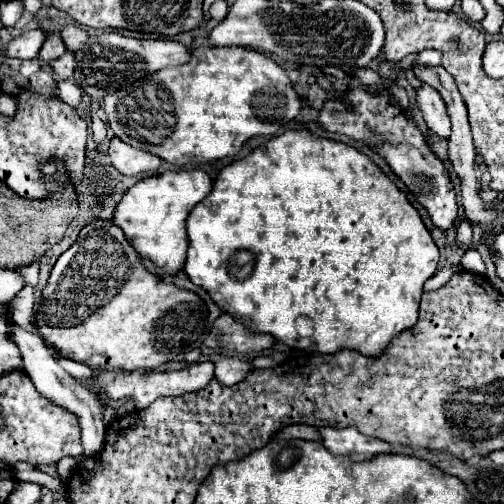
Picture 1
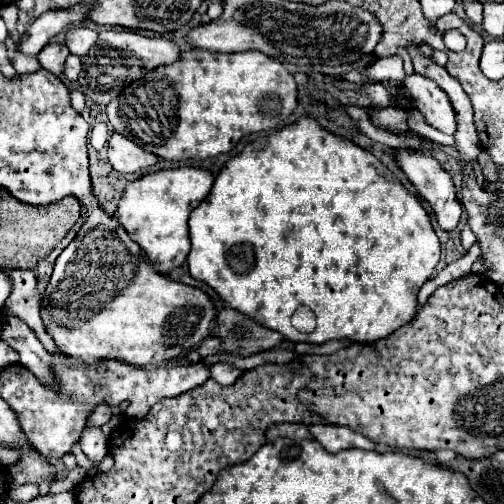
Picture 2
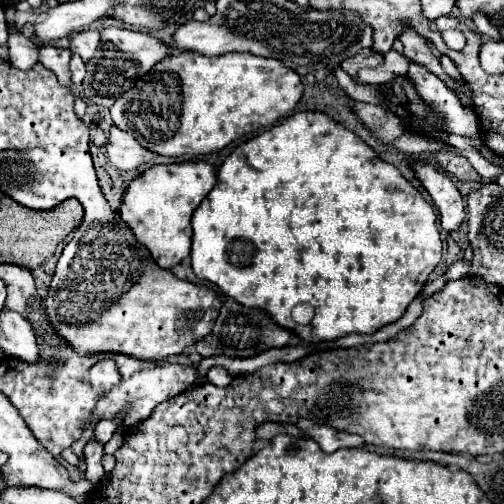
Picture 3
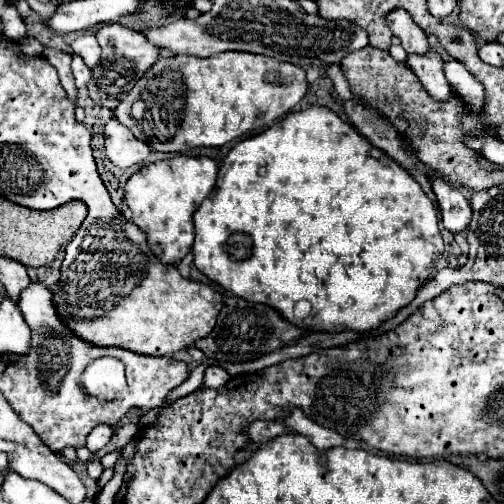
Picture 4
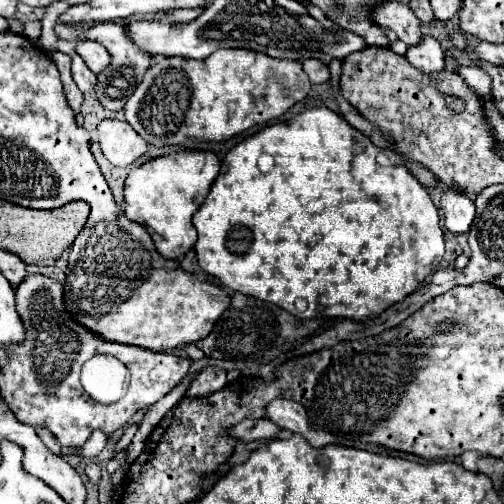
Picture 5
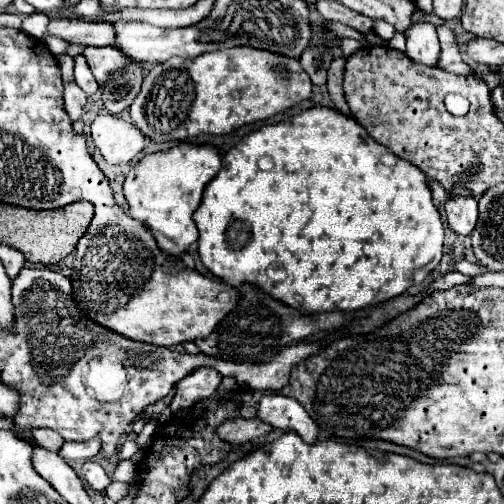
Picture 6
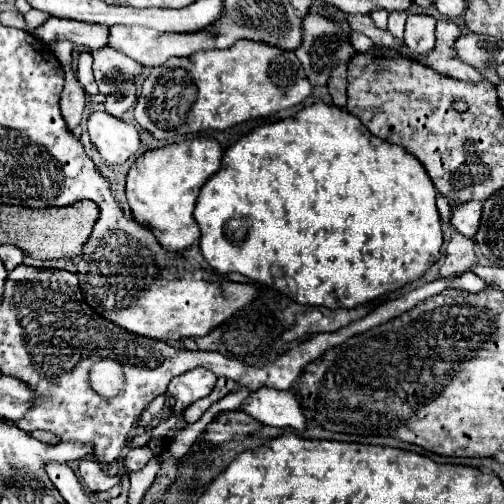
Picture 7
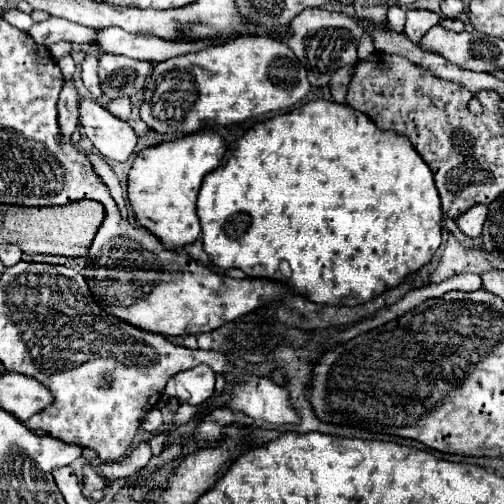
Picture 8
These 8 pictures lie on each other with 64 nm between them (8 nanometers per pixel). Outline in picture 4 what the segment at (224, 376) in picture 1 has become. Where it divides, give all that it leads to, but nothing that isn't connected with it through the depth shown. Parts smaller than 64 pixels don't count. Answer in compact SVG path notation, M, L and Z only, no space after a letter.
M208 366L204 372L204 380L202 380L200 388L214 388L216 390L216 388L224 386L228 380L230 380L230 376L222 366Z

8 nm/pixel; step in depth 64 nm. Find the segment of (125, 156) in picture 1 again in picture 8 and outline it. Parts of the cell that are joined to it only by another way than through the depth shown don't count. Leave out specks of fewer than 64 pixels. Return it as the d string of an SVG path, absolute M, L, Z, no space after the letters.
M82 98L80 100L80 126L82 126L84 134L92 140L92 144L96 146L96 150L102 156L110 158L110 160L124 162L132 154L132 150L136 146L136 134L130 128L130 124L124 122L124 120L120 120L120 118L116 118L116 116L112 116L104 106L100 106L98 102L94 102L90 98Z

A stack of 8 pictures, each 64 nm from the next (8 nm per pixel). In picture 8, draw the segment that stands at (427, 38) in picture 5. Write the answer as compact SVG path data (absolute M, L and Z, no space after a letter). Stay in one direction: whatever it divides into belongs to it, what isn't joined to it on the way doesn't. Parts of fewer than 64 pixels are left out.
M408 10L404 32L412 42L418 42L422 32L428 32L428 28L432 28L438 20L440 16L432 10Z

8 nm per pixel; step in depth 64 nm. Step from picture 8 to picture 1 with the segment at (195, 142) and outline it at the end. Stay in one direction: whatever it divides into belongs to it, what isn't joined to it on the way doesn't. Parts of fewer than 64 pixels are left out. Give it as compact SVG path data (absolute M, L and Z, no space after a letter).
M180 170L180 172L164 172L158 176L150 176L138 180L120 204L116 206L112 222L120 226L126 238L132 242L136 252L140 254L144 266L156 274L166 276L182 270L188 252L188 234L186 234L186 218L190 210L208 196L212 190L212 180L202 170Z

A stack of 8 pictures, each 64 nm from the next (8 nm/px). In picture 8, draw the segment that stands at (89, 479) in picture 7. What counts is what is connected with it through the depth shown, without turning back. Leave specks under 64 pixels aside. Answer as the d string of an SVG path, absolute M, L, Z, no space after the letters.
M88 464L88 466L84 466L84 488L88 490L88 492L92 492L92 490L100 490L100 488L104 488L108 482Z

